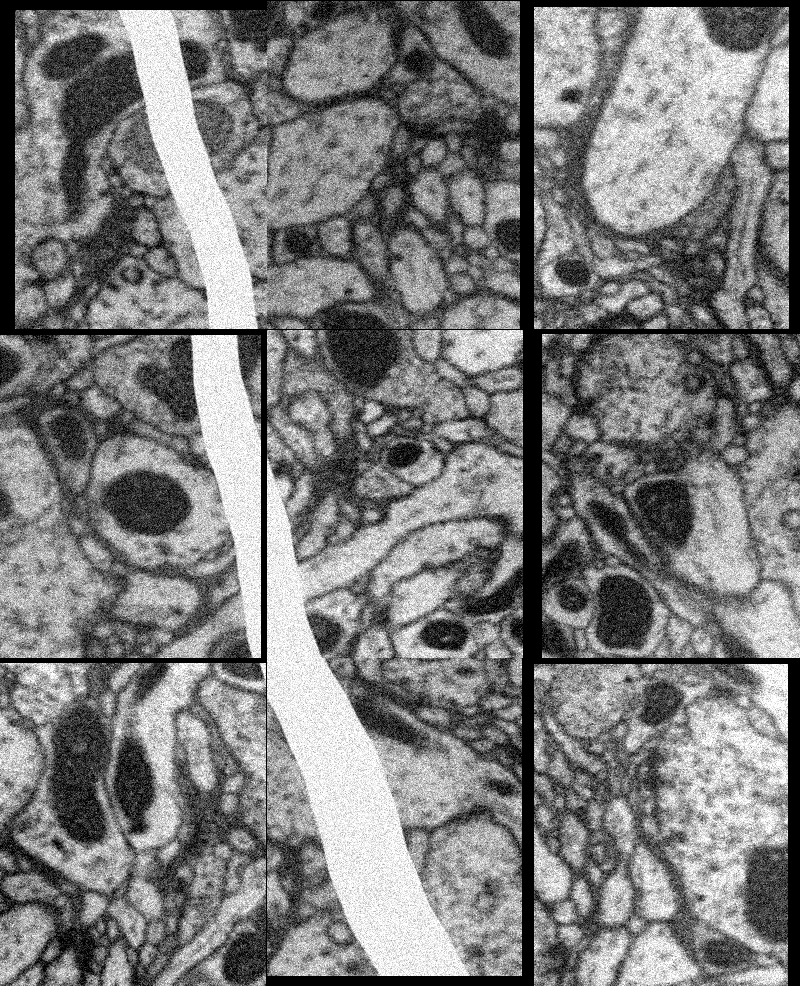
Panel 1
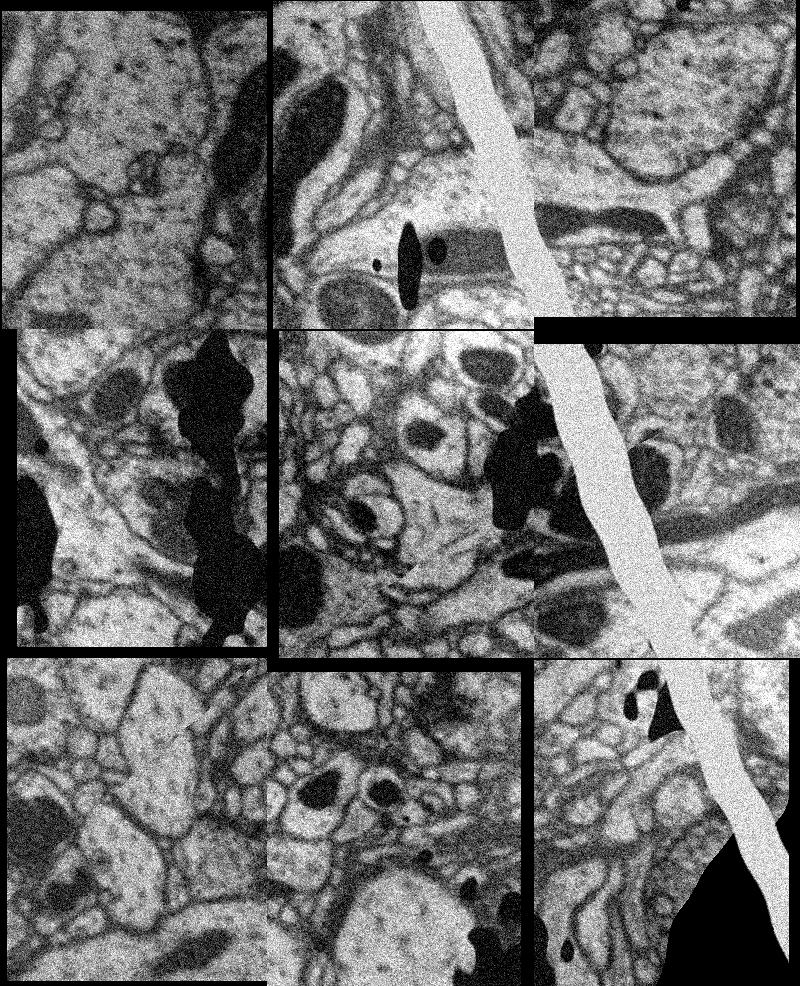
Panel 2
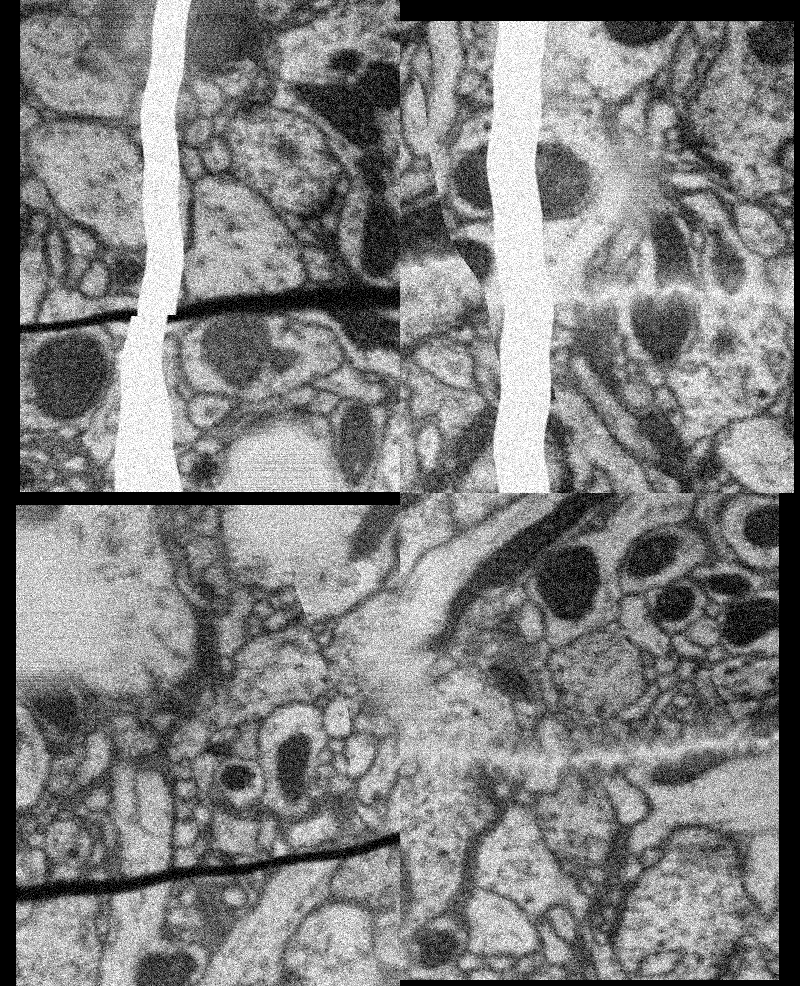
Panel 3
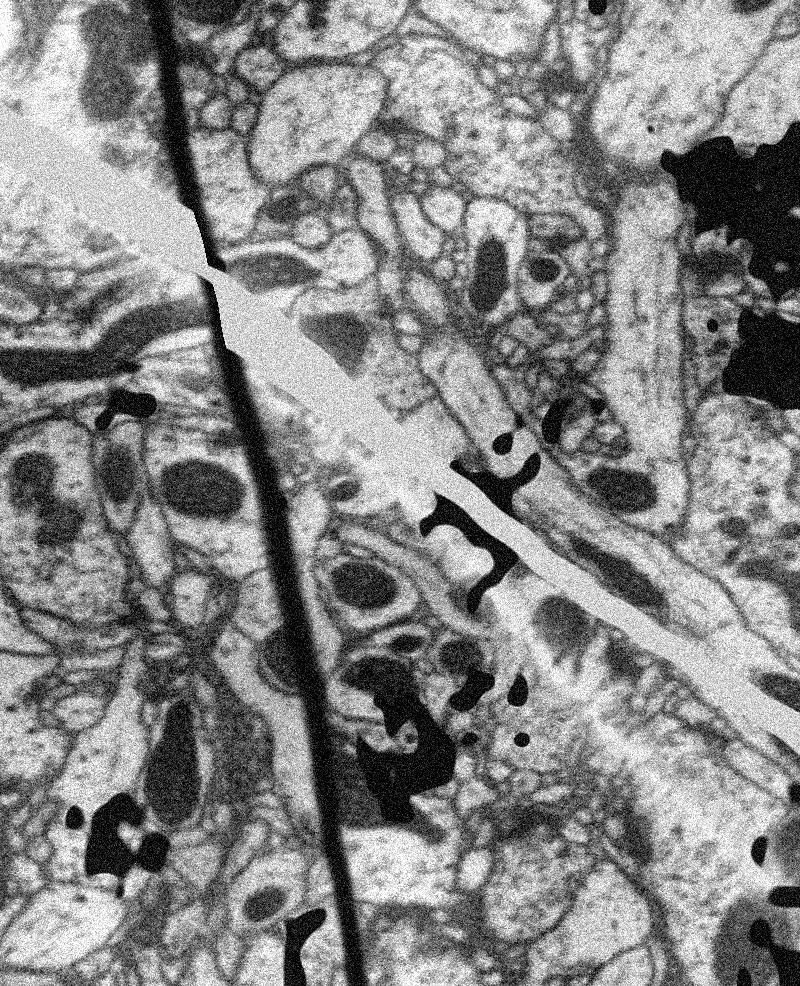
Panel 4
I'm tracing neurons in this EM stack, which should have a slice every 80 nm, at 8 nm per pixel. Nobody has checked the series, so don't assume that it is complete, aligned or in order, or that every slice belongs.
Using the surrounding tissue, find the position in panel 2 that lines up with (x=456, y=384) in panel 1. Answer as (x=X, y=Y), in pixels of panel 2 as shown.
(x=360, y=624)

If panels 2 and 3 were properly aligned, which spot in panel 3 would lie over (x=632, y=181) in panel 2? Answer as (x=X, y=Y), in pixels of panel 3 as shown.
(x=691, y=809)

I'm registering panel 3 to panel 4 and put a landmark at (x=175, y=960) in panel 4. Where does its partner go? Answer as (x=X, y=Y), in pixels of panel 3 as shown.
(x=653, y=489)

